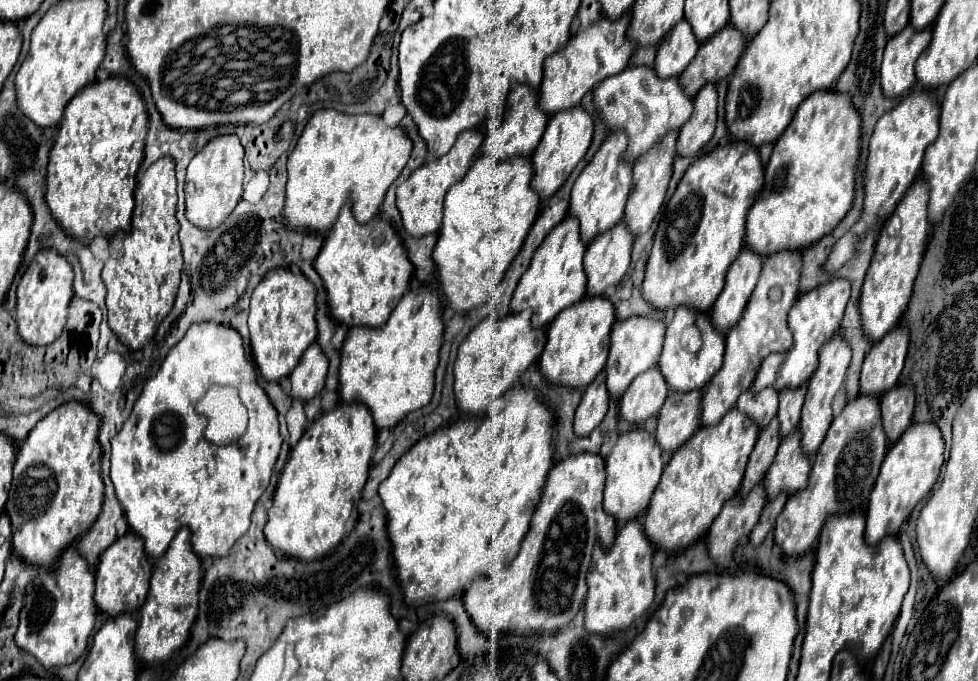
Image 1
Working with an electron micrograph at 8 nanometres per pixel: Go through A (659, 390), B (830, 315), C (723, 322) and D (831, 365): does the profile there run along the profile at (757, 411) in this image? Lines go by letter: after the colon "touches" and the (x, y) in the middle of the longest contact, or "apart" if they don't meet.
A: apart
B: touches (763, 389)
C: apart
D: apart

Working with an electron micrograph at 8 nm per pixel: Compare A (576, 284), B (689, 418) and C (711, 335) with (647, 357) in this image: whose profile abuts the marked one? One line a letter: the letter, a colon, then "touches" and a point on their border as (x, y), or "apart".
A: apart
B: apart
C: touches (662, 344)

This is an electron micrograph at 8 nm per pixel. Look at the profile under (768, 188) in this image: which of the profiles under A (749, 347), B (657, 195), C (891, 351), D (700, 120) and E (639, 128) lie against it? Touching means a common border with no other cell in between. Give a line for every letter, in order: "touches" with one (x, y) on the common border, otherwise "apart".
A: touches (781, 251)
B: apart
C: apart
D: apart
E: apart

